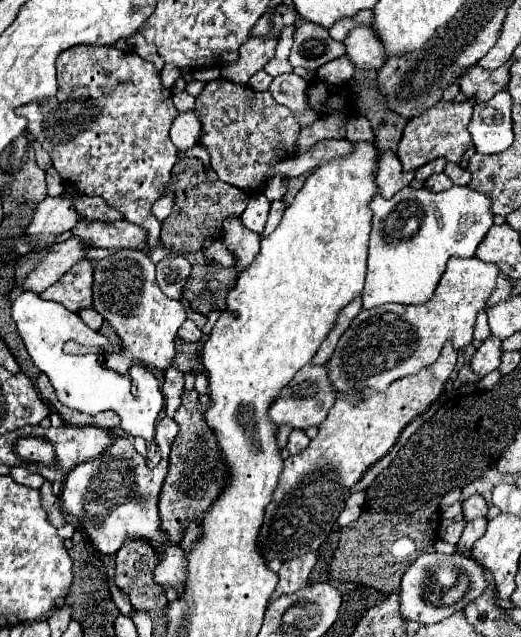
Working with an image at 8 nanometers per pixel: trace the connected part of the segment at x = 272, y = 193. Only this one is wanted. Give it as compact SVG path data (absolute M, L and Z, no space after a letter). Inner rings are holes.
M273 176L267 180L263 194L269 201L281 199L287 191L287 178L285 176Z

